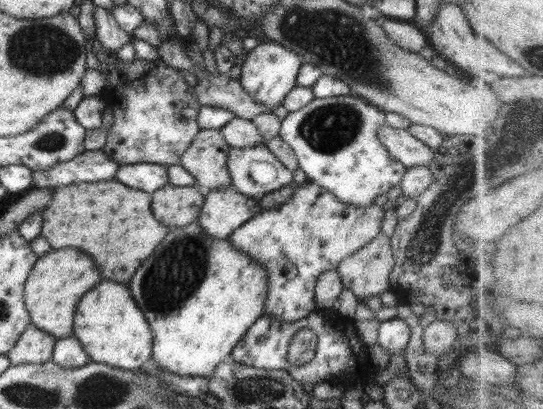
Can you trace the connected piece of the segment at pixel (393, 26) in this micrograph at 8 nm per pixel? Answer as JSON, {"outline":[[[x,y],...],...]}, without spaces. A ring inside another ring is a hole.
{"outline":[[[380,16],[376,23],[394,41],[394,43],[409,52],[418,53],[429,45],[427,35],[418,25],[409,25],[386,16]]]}

